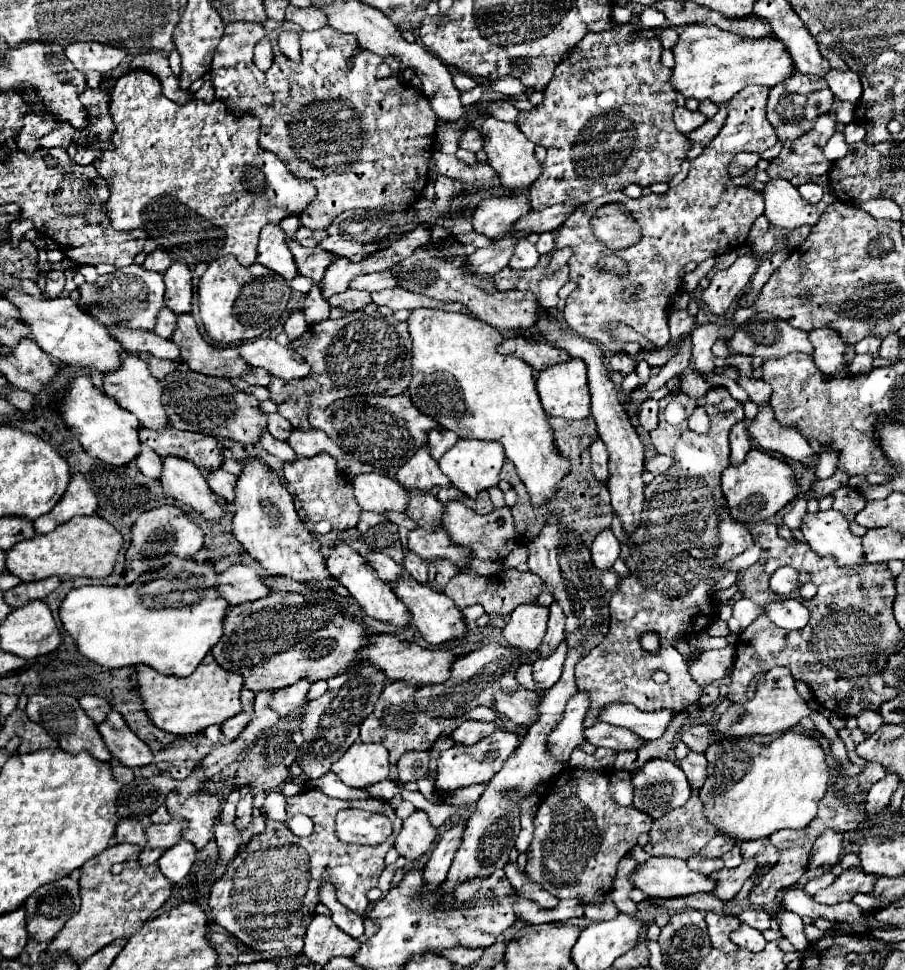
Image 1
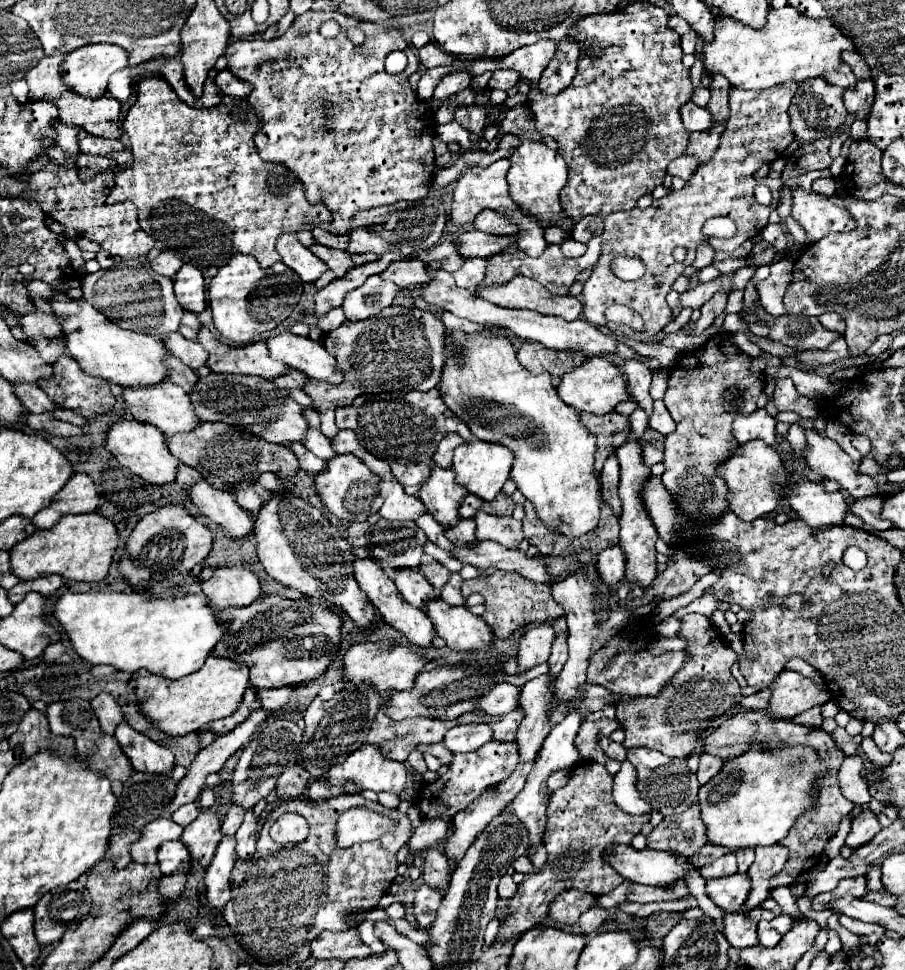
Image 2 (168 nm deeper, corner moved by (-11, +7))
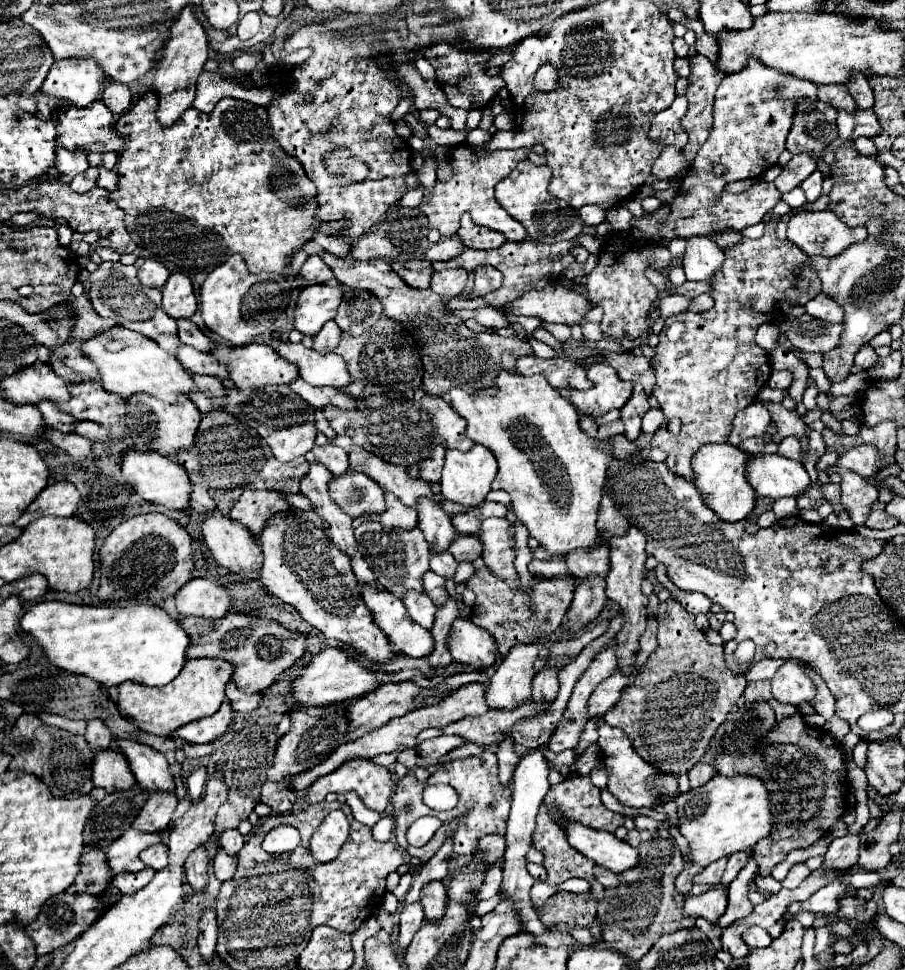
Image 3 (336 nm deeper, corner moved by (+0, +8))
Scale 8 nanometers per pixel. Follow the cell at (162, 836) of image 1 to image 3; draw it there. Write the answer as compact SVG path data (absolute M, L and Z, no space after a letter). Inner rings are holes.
M128 829L120 839L116 839L108 847L106 857L112 873L118 875L122 871L128 871L128 873L142 871L146 863L140 859L140 851L160 841L162 841L162 833L144 833L144 831Z

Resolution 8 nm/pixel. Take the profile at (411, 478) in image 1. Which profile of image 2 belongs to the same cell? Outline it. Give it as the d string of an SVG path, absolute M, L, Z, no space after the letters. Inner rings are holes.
M433 466L429 480L423 484L419 498L425 504L425 508L429 510L429 514L443 526L443 528L451 528L459 522L459 506L465 498L465 488L459 488L455 484L455 472L449 470L441 470L437 466Z

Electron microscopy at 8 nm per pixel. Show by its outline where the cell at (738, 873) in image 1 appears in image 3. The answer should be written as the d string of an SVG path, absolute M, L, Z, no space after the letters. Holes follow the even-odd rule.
M716 885L712 889L708 889L702 895L696 897L686 897L684 901L684 915L690 917L704 917L708 919L712 925L718 923L718 919L724 915L726 911L726 903L728 903L728 895L726 889L722 885Z

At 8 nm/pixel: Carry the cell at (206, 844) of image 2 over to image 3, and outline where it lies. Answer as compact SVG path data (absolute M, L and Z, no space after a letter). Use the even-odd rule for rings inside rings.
M200 845L196 851L192 851L192 855L188 855L186 859L186 879L188 883L194 887L194 891L200 891L202 887L206 887L208 881L208 849L204 845Z

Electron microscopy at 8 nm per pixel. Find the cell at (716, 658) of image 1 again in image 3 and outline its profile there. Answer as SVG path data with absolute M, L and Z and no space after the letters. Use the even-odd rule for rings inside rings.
M670 597L660 603L658 625L658 649L648 657L636 681L624 687L620 701L604 715L604 721L612 727L622 729L640 757L652 763L656 769L680 775L690 771L702 759L712 735L726 719L734 703L740 699L748 681L744 675L734 675L726 669L724 647L710 645L706 641L706 635L694 625L694 615L688 613L676 599Z

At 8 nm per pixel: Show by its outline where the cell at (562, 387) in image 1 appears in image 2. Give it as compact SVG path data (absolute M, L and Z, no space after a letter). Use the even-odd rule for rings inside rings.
M603 356L587 358L585 364L567 372L567 376L561 378L557 394L563 402L573 406L575 410L591 412L591 414L599 414L599 416L609 414L611 410L615 410L615 406L619 402L625 402L629 398L629 390L627 390L627 382L625 382L623 372Z

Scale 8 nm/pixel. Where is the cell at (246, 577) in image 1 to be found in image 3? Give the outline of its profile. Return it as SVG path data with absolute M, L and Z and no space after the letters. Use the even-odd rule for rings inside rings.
M208 577L190 579L176 593L176 609L180 615L198 615L208 619L220 619L230 611L230 593L226 587L214 583Z

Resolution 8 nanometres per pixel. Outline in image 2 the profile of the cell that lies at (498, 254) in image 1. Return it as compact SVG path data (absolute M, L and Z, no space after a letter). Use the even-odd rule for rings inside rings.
M467 258L463 268L453 272L453 278L455 278L457 286L475 290L483 282L485 268L487 268L487 258Z

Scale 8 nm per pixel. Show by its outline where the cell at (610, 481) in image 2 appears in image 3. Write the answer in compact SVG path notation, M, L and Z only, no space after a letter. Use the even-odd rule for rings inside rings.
M606 489L602 493L602 501L598 507L598 529L600 529L600 533L606 535L606 539L610 539L614 535L624 535L628 529L628 521L620 515L620 511L616 511L614 503L606 495Z

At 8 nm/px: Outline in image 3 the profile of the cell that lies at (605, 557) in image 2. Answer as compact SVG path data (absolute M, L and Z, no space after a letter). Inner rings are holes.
M590 575L586 579L580 579L574 591L572 605L566 615L566 627L572 631L578 631L580 627L588 625L598 617L606 603L606 579Z

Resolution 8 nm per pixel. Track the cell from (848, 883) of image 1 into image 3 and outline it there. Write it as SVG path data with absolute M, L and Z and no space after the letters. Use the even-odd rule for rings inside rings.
M836 879L836 883L830 883L830 885L822 887L820 891L816 891L816 895L812 895L812 899L808 899L804 903L792 903L792 907L788 907L788 911L790 913L812 911L812 913L832 915L832 913L836 913L838 897L844 895L846 891L848 891L848 885L844 883L844 879Z

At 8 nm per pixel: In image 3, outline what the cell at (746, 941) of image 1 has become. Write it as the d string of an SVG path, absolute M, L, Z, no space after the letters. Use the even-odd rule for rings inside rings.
M758 925L748 927L748 931L744 931L742 939L744 939L744 943L750 949L754 949L754 947L768 947L772 943L772 937L768 935L768 931L762 929L762 927L758 927Z

